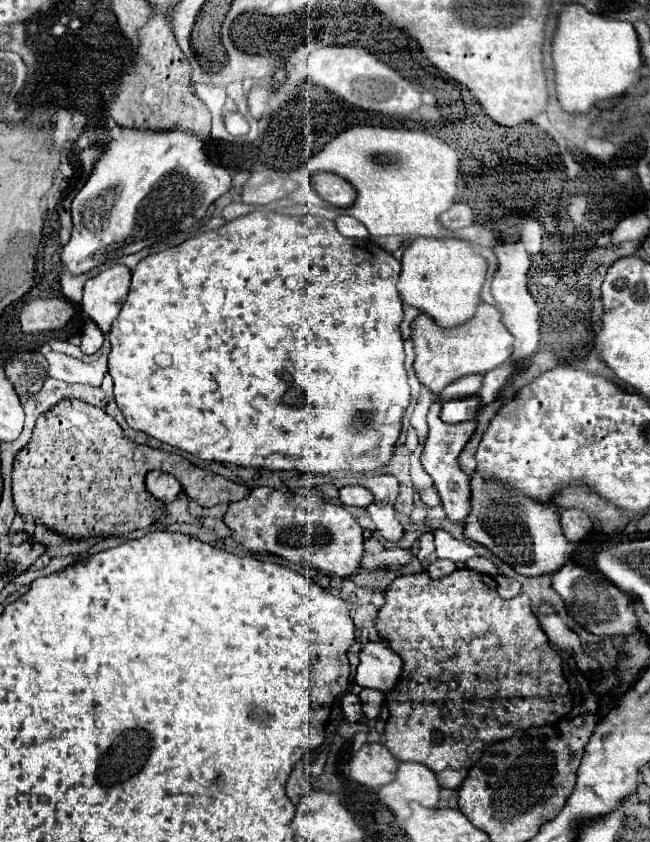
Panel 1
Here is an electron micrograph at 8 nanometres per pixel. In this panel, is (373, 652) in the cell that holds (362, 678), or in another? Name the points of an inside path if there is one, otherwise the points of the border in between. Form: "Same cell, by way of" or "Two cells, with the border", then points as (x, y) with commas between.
Same cell, by way of (382, 667), (386, 657)

